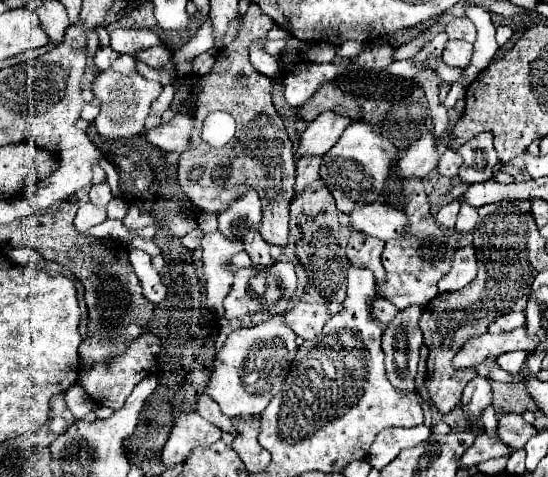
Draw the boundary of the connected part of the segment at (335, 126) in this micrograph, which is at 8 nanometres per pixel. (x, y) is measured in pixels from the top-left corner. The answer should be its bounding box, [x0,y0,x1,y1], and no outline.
[296,112,350,156]

